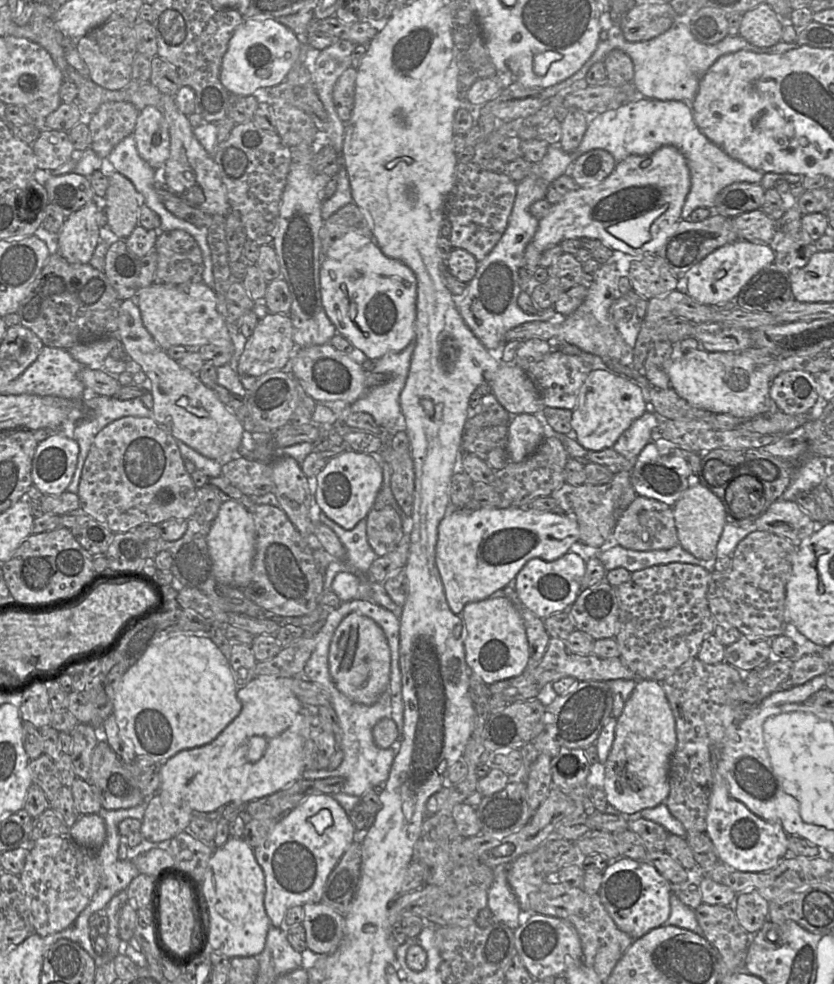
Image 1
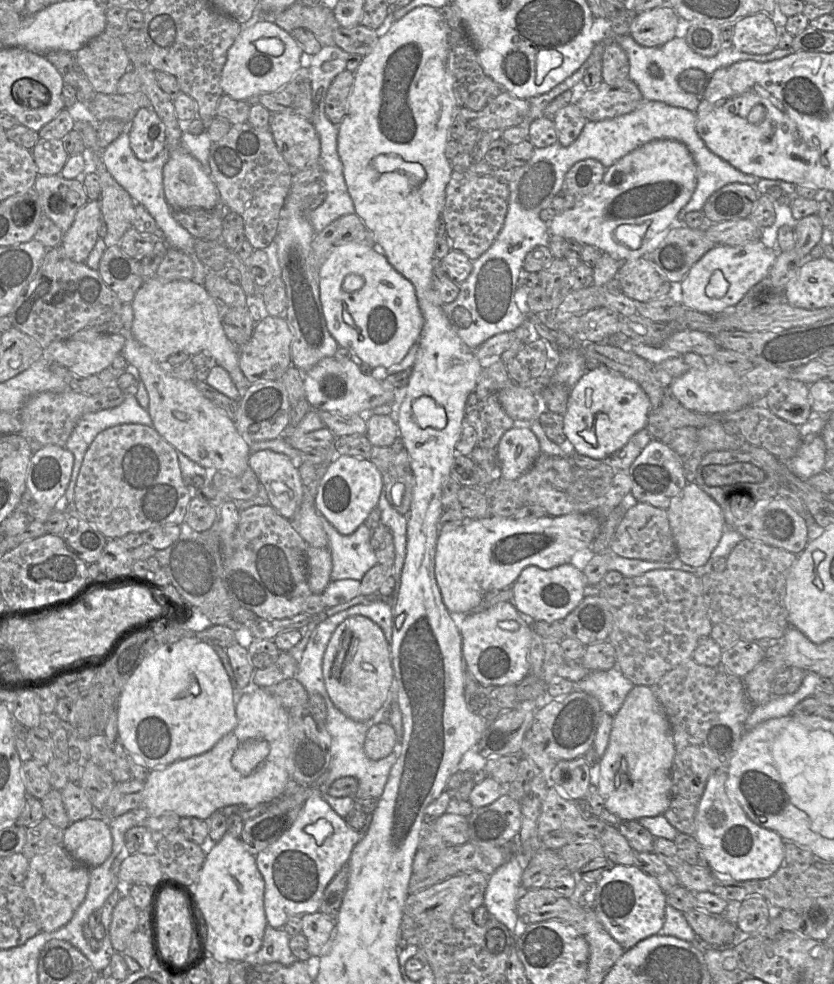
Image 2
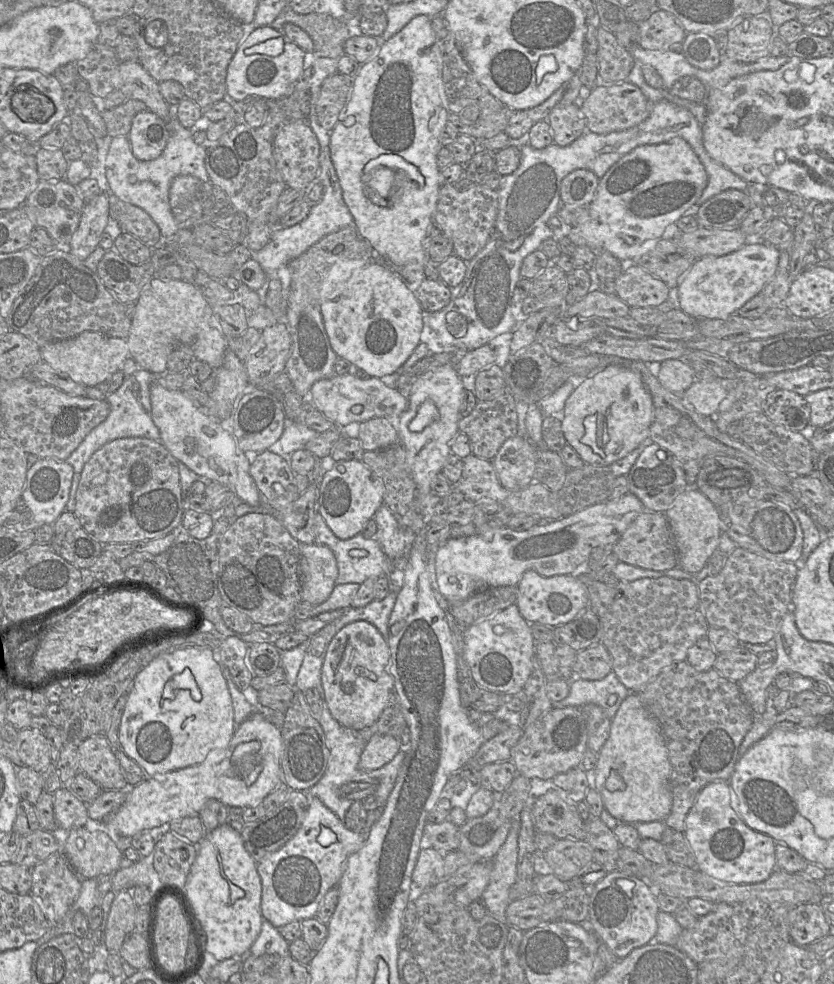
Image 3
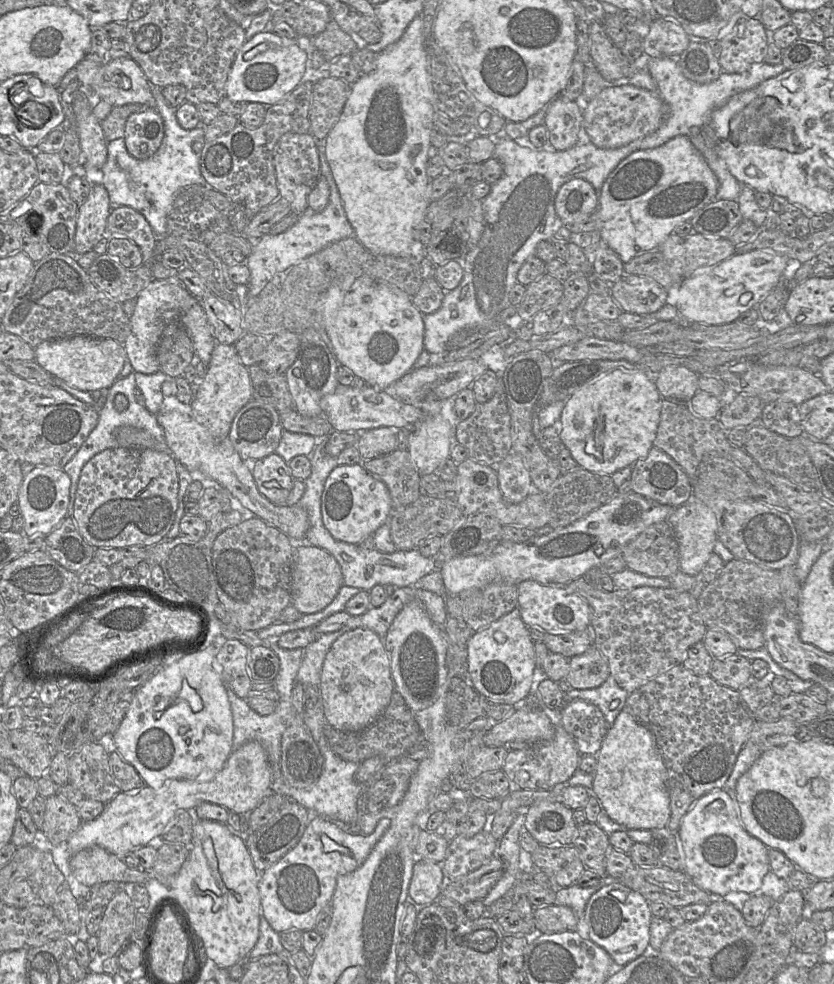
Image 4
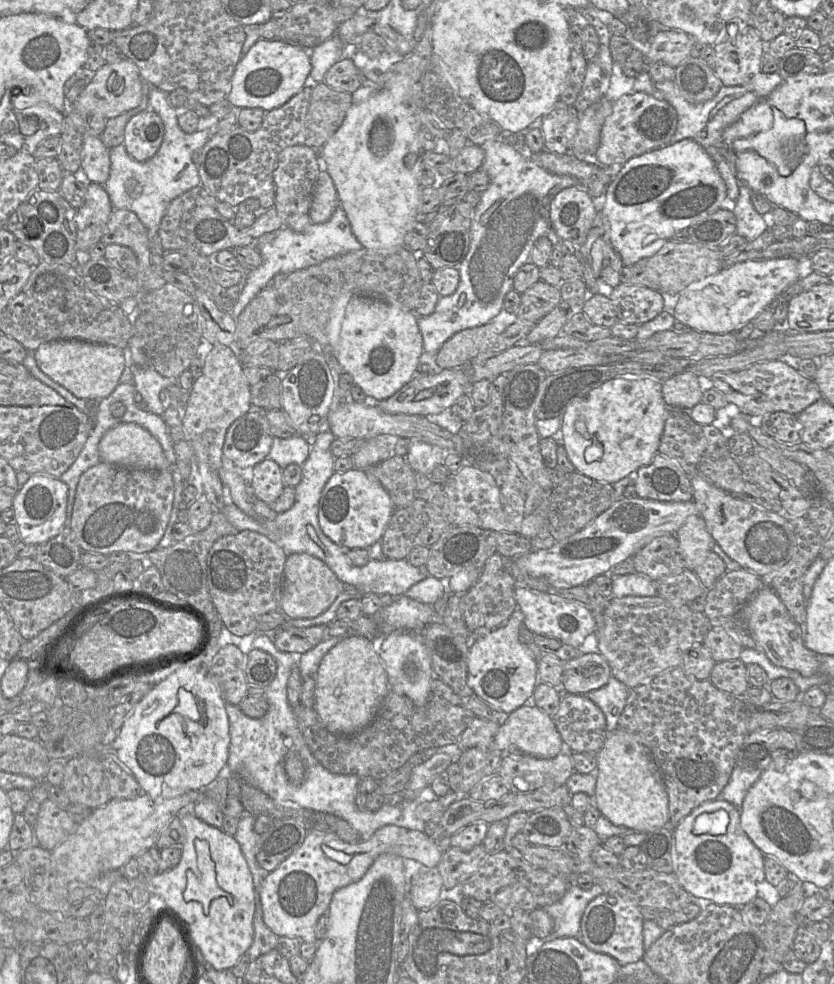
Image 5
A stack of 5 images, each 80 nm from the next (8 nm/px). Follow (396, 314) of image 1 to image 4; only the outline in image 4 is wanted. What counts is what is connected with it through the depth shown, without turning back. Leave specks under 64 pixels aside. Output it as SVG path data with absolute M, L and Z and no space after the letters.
M345 275L332 282L323 303L324 327L337 361L367 385L384 390L408 373L424 349L423 314L400 289L378 283L368 276Z

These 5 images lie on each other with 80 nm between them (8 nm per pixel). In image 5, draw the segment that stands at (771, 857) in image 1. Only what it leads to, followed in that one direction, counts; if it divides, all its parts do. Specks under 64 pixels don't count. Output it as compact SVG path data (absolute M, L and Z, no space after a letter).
M722 798L704 802L673 829L673 834L673 873L690 895L736 908L757 897L758 886L765 880L765 855L741 828L735 805Z

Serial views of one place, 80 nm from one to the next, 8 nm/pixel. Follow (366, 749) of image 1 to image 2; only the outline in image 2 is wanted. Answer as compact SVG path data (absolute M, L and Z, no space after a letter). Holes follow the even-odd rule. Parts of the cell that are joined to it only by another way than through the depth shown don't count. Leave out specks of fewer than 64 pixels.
M326 687L325 694L320 694L325 701L327 709L327 717L325 726L331 736L330 747L330 762L328 764L328 771L326 770L321 777L315 782L315 790L320 793L321 797L331 806L331 808L342 818L345 818L348 811L352 808L355 802L359 799L372 797L379 799L382 795L385 785L388 781L390 770L396 762L399 751L393 750L387 757L380 760L371 760L367 757L364 751L364 743L368 730L375 724L383 721L388 722L391 700L386 699L383 706L376 712L376 714L366 721L355 721L342 713L331 701ZM341 777L354 777L358 780L358 789L355 797L335 797L330 795L329 788L331 784Z

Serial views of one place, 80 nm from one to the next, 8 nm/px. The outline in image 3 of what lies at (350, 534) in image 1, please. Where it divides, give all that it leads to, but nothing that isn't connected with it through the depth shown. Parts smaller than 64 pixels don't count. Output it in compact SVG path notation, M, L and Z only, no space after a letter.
M318 512L315 517L315 535L315 544L327 546L335 556L338 567L337 584L356 583L360 585L370 577L389 576L397 566L388 558L376 539L367 539L362 533L347 540L339 539Z

